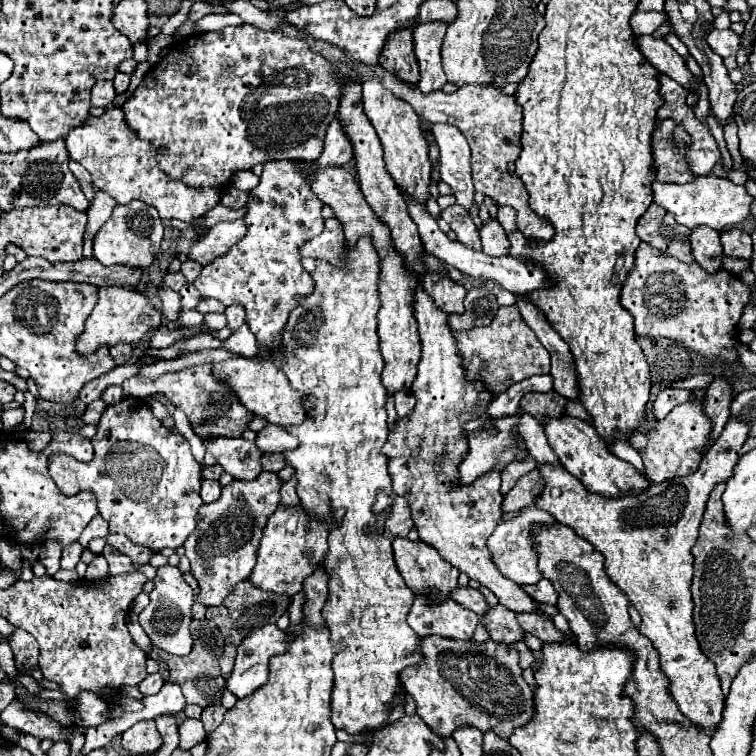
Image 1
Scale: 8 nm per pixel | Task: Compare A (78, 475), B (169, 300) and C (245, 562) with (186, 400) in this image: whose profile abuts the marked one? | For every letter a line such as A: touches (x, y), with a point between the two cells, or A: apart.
A: touches (135, 397)
B: apart
C: apart

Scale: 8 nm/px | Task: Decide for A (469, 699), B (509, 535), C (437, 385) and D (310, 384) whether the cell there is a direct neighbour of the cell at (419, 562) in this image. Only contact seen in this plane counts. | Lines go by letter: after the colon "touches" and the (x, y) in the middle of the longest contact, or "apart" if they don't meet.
A: apart
B: apart
C: touches (440, 555)
D: touches (397, 568)

